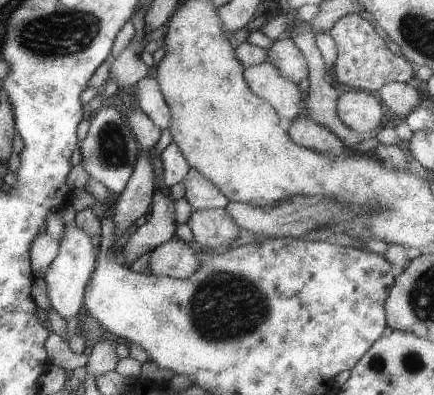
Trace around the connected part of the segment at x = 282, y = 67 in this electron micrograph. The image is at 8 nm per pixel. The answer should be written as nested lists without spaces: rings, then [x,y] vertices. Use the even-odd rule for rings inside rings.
[[[284,37],[274,41],[272,48],[266,51],[267,62],[274,65],[284,79],[299,85],[309,77],[308,62],[290,38]]]

